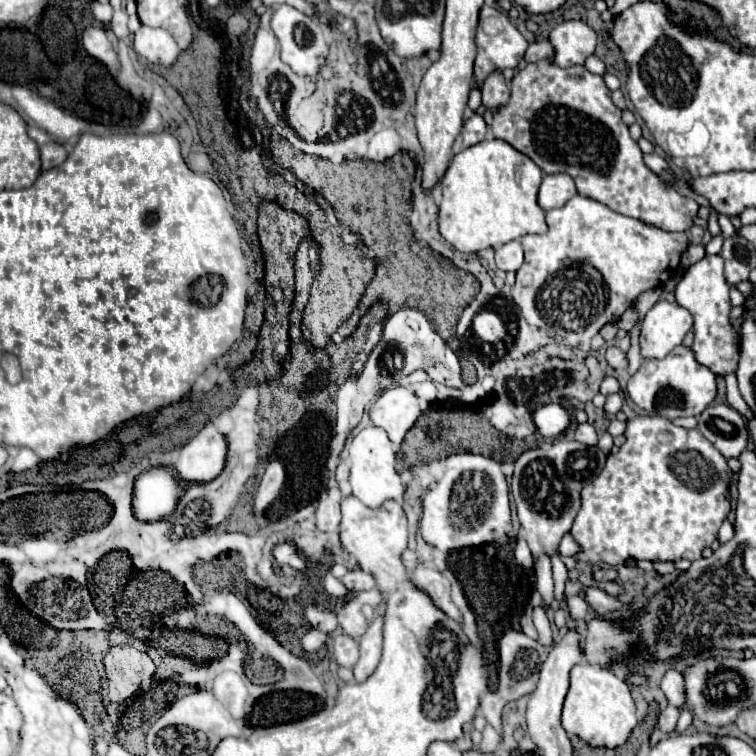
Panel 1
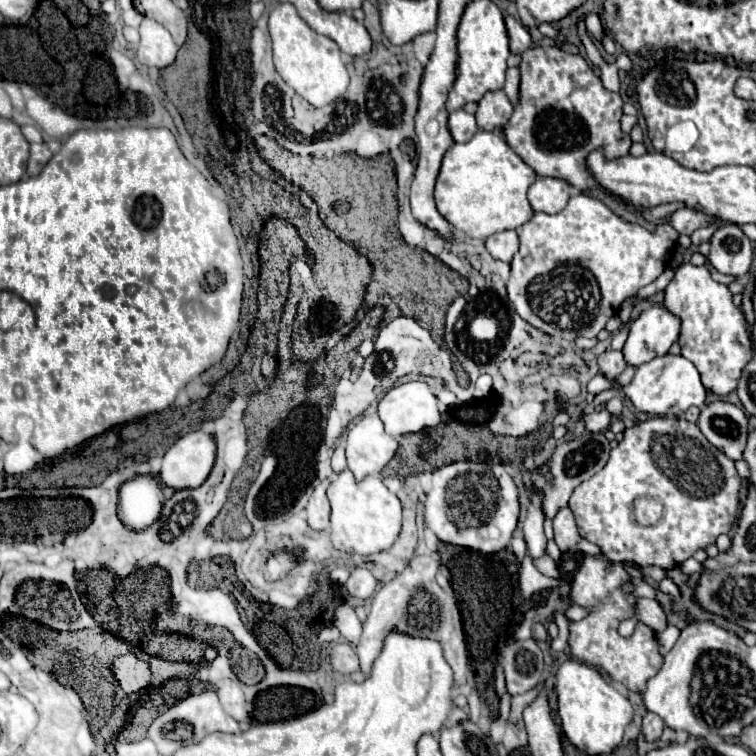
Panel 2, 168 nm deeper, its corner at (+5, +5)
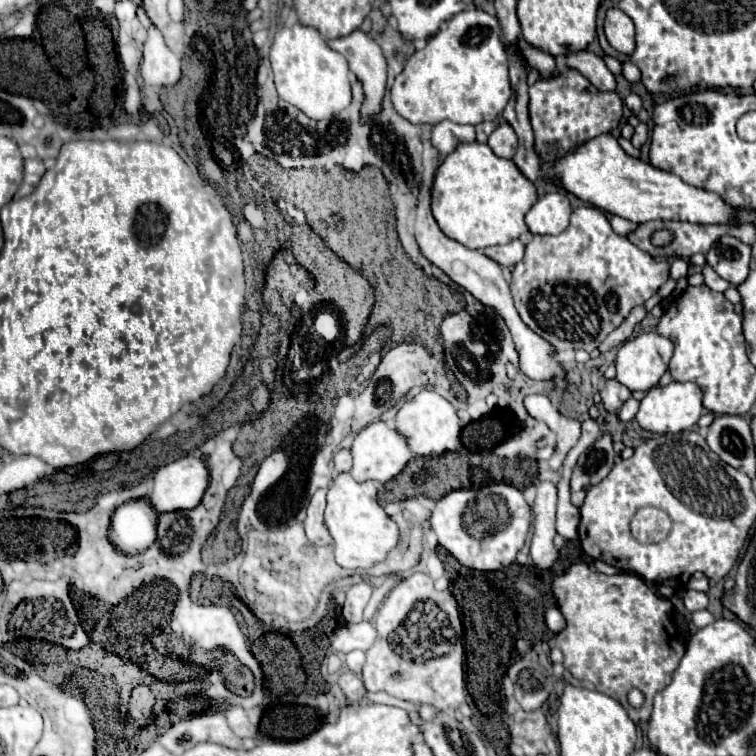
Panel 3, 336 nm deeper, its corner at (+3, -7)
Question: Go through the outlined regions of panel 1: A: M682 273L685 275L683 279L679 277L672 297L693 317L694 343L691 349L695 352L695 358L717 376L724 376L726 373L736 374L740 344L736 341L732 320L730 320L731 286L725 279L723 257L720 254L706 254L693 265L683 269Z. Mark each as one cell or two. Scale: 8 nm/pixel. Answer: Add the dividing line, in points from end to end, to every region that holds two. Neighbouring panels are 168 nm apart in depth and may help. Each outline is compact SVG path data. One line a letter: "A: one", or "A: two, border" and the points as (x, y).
A: one

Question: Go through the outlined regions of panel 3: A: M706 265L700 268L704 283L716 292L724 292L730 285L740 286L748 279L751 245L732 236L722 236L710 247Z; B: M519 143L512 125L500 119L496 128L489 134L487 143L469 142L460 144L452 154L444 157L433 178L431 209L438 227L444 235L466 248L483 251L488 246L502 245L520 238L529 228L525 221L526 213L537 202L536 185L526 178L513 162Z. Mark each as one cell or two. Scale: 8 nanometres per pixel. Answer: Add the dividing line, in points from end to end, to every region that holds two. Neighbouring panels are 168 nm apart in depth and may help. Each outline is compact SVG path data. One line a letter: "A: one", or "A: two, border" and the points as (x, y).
A: two, border (707, 262), (718, 274), (730, 284)
B: two, border (487, 142), (487, 145), (498, 155), (512, 159)

